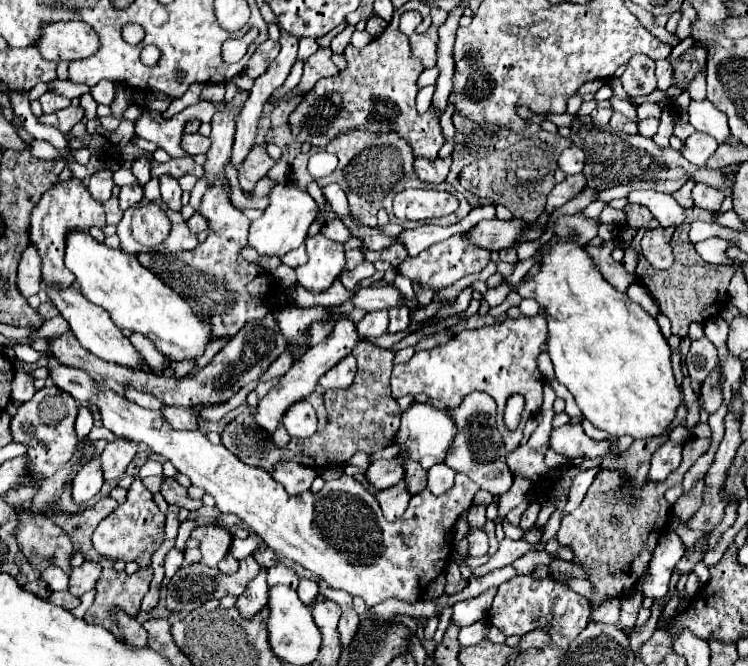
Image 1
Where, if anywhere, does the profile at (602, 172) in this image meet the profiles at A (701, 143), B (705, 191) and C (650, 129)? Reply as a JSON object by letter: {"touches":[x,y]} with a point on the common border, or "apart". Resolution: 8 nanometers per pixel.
{"A":{"touches":[690,162]},"B":{"touches":[713,186]},"C":{"touches":[643,135]}}

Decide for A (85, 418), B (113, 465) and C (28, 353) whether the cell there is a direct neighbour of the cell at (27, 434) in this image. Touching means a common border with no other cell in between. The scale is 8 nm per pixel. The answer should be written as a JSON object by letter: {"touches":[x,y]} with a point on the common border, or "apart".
{"A":{"touches":[75,422]},"B":"apart","C":"apart"}

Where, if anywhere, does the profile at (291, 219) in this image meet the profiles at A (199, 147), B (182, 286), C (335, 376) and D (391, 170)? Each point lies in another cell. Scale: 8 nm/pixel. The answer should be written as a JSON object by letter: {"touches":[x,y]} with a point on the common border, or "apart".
{"A":"apart","B":{"touches":[248,233]},"C":"apart","D":{"touches":[297,185]}}

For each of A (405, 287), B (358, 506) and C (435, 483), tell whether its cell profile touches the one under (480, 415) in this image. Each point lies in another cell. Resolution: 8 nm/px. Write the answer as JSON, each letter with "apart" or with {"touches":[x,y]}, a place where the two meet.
{"A":"apart","B":{"touches":[469,478]},"C":{"touches":[450,467]}}

